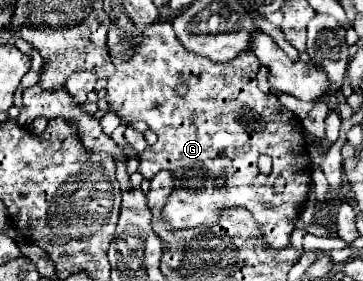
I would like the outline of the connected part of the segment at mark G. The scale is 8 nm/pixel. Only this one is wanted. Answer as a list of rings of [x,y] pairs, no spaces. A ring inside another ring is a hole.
[[[154,22],[146,30],[142,44],[136,48],[130,60],[112,56],[112,62],[116,66],[116,72],[112,78],[108,78],[106,86],[106,102],[110,104],[110,110],[128,122],[144,120],[150,126],[150,130],[158,134],[158,144],[146,148],[140,154],[138,172],[148,180],[160,170],[168,170],[174,176],[174,190],[168,196],[168,208],[162,210],[170,226],[174,230],[194,228],[200,224],[212,226],[216,222],[218,210],[242,206],[258,222],[266,250],[280,252],[288,248],[290,234],[294,230],[294,220],[302,214],[308,202],[312,184],[312,160],[306,152],[304,128],[300,120],[280,104],[278,96],[258,90],[256,84],[256,74],[260,68],[258,60],[254,60],[250,52],[240,52],[226,64],[214,64],[202,56],[186,52],[186,48],[182,48],[178,38],[174,36],[170,22]],[[182,82],[186,82],[188,90],[184,96],[178,96],[176,88]],[[260,154],[272,156],[274,172],[270,176],[258,172],[256,162]],[[278,174],[282,174],[290,182],[294,180],[294,184],[286,184],[280,194],[274,192],[274,178]],[[216,180],[222,180],[224,186],[216,186]]]

